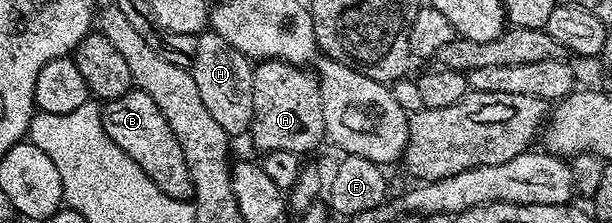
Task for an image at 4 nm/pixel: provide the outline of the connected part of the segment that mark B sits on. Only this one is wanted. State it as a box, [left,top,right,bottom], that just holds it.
[101,90,193,200]

